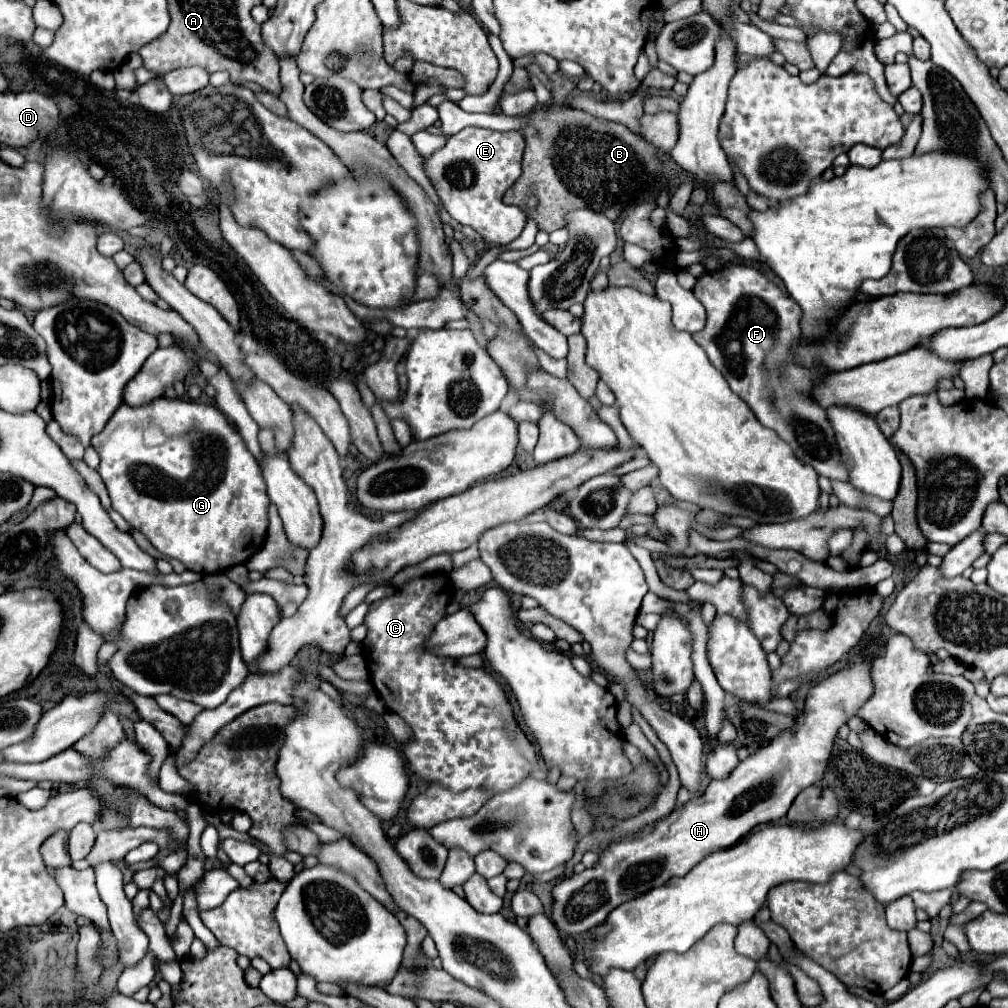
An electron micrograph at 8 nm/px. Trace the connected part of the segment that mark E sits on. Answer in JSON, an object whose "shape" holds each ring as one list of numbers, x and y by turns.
{"shape":[[466,127,452,135,446,145,436,149,430,157,424,157,424,171,452,219,470,225,492,245,508,245,520,237,526,225,524,211,502,203,506,189,510,189,522,175,522,153,524,137,516,131]]}

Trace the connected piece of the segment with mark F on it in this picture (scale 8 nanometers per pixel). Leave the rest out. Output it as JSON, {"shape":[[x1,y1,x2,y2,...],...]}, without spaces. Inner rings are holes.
{"shape":[[732,263,720,275,722,277,706,273,704,277,696,279,696,285,692,289,694,297,706,307,708,313,708,323,702,331,692,335,694,341,706,351,710,363,724,375,732,391,750,405,758,421,764,427,774,429,794,449,800,461,812,465,818,471,818,475,824,475,830,481,848,481,848,471,840,461,840,449,836,445,836,437,832,433,828,415,808,397,812,371,804,367,800,369,792,361,790,345,792,341,800,339,800,317,802,317,800,305,796,305,796,301,792,301,778,285,768,281,754,267]]}

